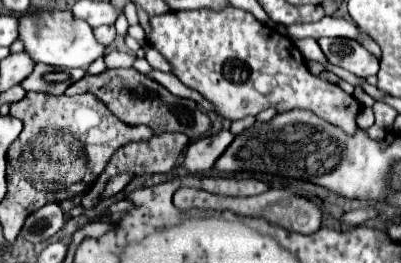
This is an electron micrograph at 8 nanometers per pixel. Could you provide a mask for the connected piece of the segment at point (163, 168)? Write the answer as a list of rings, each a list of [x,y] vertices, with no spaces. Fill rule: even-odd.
[[[163,133],[163,135],[155,135],[153,139],[147,139],[147,141],[133,141],[133,143],[127,143],[123,145],[121,149],[115,151],[115,155],[109,159],[105,171],[99,175],[99,179],[95,179],[95,183],[83,193],[81,197],[81,205],[85,209],[93,207],[97,197],[99,197],[99,191],[103,191],[107,179],[111,179],[111,175],[117,175],[117,171],[131,171],[133,175],[143,175],[143,173],[169,173],[177,161],[177,155],[183,151],[183,147],[187,145],[187,137],[183,133]]]

